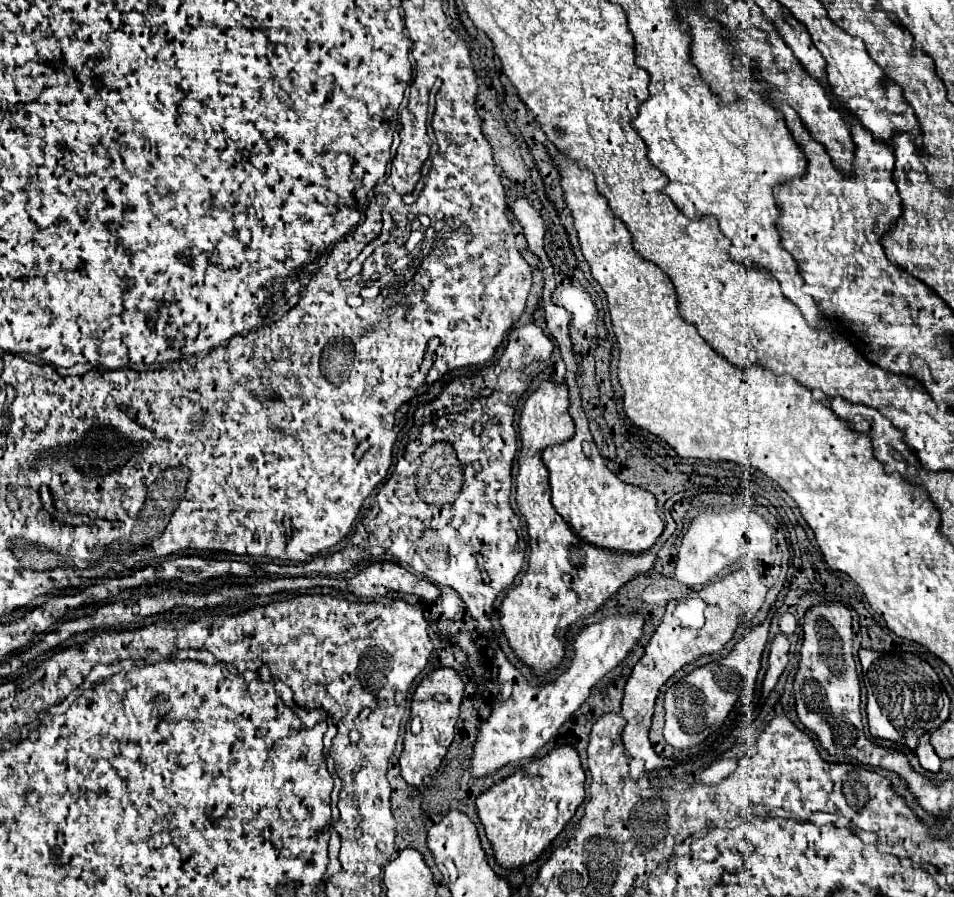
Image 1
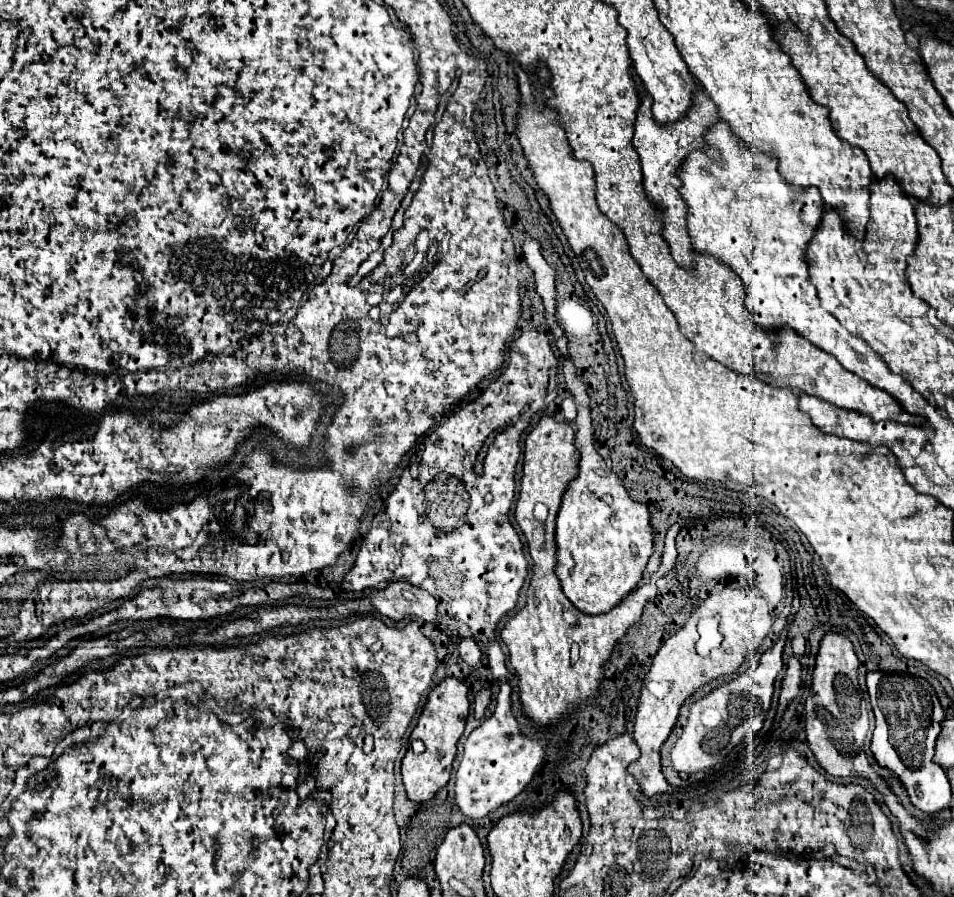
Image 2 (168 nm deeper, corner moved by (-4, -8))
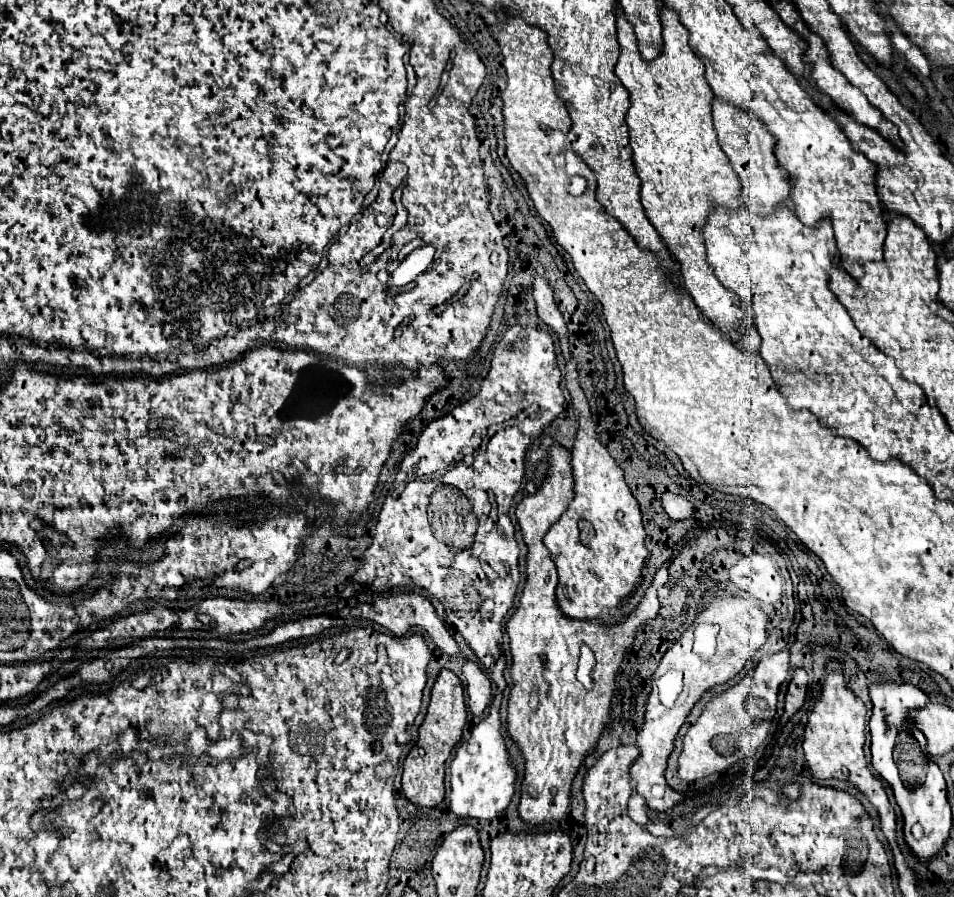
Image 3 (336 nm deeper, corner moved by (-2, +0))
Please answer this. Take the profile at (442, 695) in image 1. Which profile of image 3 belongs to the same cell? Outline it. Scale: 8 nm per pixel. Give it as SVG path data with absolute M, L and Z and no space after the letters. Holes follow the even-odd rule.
M442 670L432 688L428 714L418 732L420 734L418 748L424 750L424 756L420 756L418 748L415 746L404 760L402 794L412 804L422 806L422 808L436 808L442 804L442 800L444 800L444 764L446 764L452 748L460 742L464 726L466 726L466 704L464 704L462 682L454 672Z

